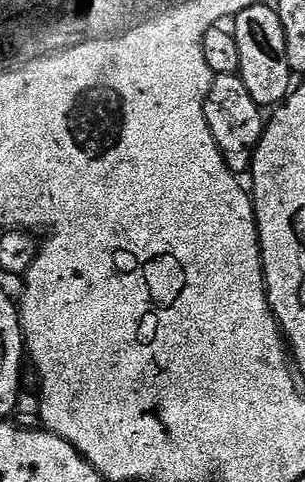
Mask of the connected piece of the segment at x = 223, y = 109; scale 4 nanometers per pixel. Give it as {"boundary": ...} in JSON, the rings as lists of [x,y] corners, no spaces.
{"boundary":[[[239,74],[218,75],[213,78],[206,97],[204,116],[226,165],[234,172],[247,172],[252,165],[252,154],[256,152],[256,146],[264,132],[266,115],[254,101],[254,97],[250,97],[246,85],[242,85]]]}

